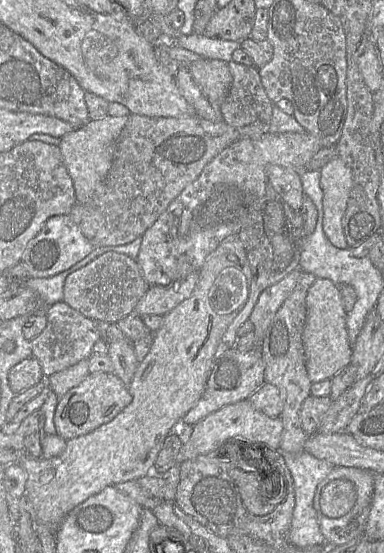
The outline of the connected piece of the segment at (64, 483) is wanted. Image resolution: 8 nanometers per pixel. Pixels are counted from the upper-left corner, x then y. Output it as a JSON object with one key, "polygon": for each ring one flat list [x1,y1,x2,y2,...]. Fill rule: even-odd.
{"polygon":[[238,235,227,237,206,258,199,270,199,280,192,295,165,314,160,328,153,332,152,347,139,363,128,387,133,396,132,402,110,422,90,433,67,440,66,449,57,457,33,458,27,453,22,456,18,463,27,474,25,496,34,524,48,525,55,534,73,508,107,486,155,474,152,470,166,437,198,403,206,389,220,352,221,339,246,303,250,279,251,269,243,243]]}

